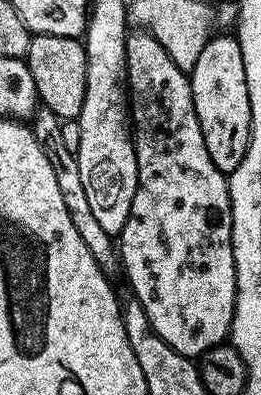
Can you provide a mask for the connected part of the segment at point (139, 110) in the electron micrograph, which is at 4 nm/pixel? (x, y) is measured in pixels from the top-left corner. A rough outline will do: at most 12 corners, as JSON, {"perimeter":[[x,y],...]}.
{"perimeter":[[125,46],[139,185],[117,237],[150,331],[230,337],[228,177],[191,81]]}

